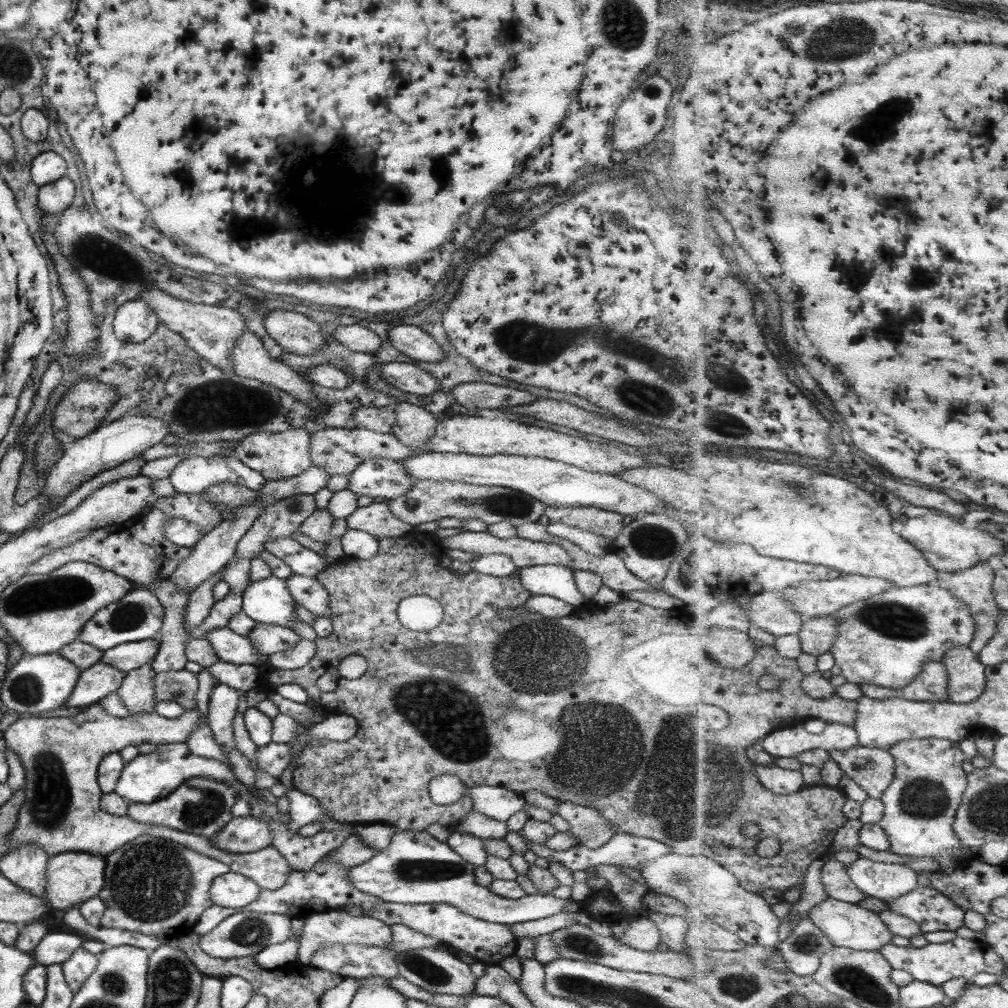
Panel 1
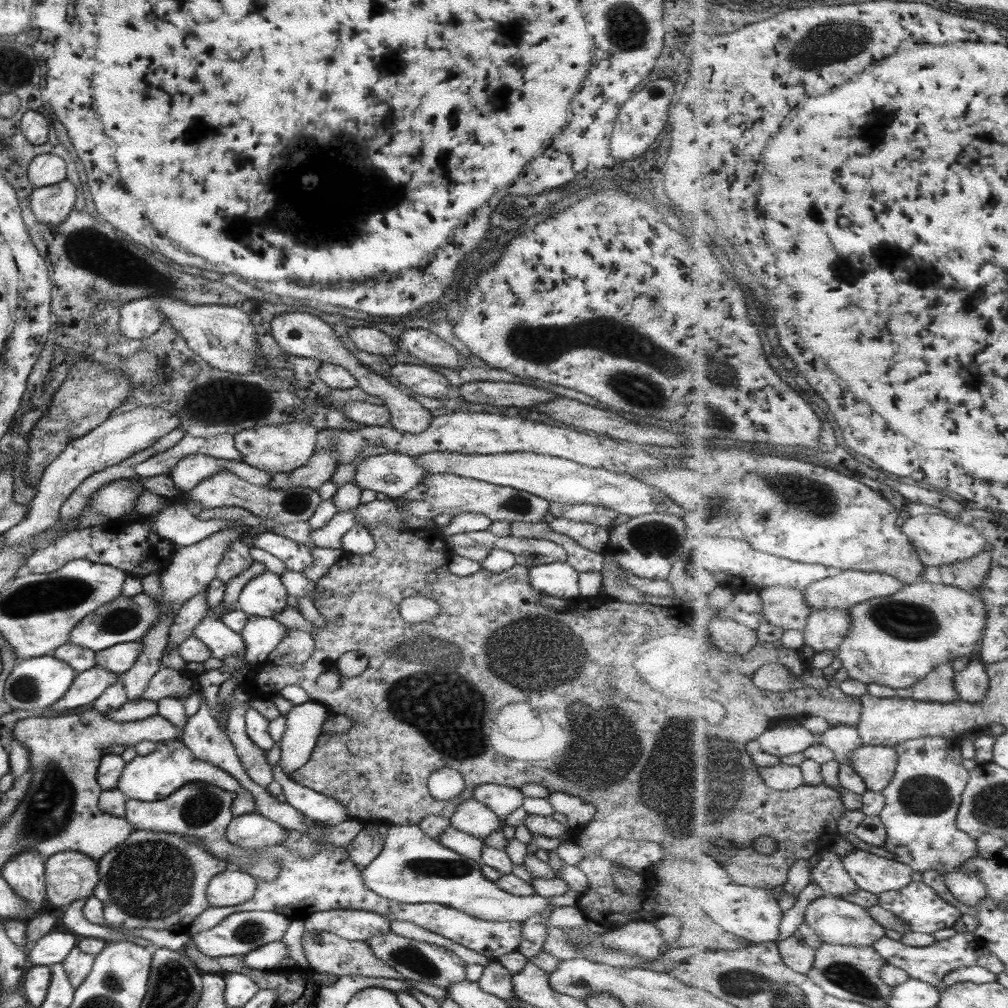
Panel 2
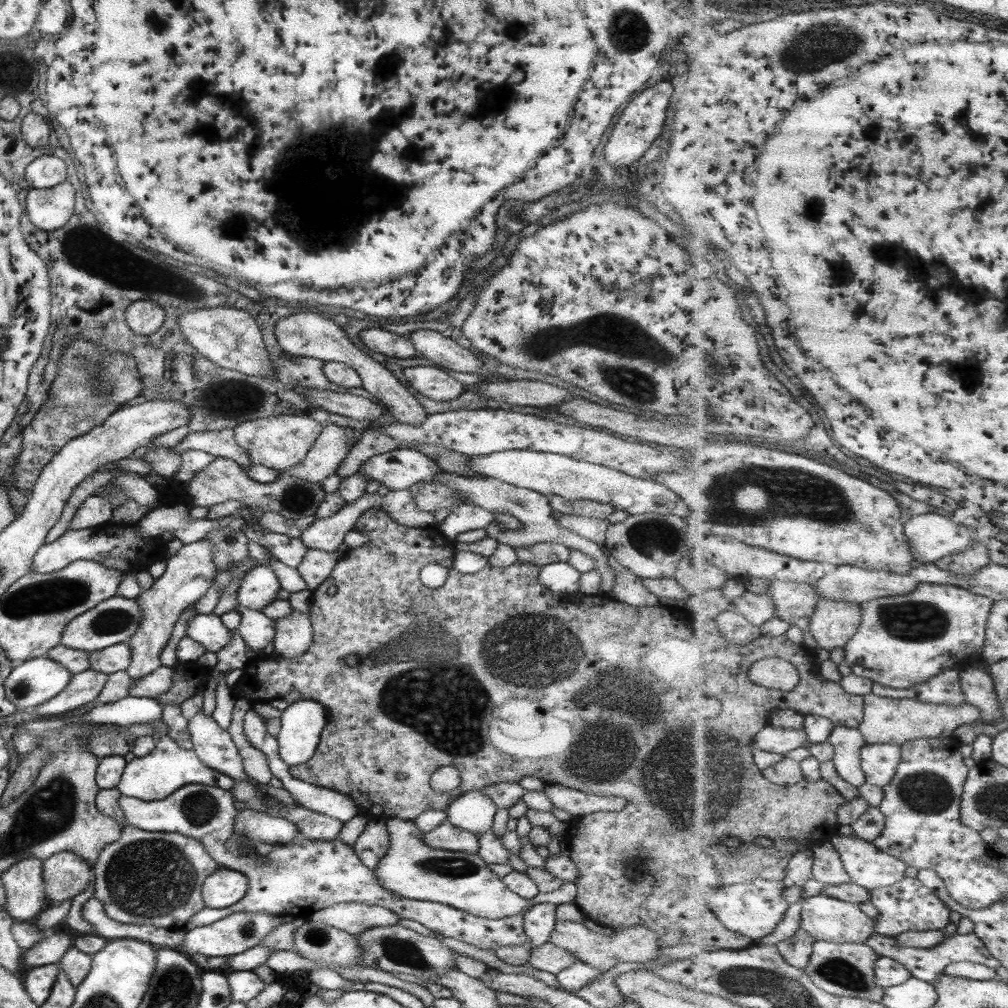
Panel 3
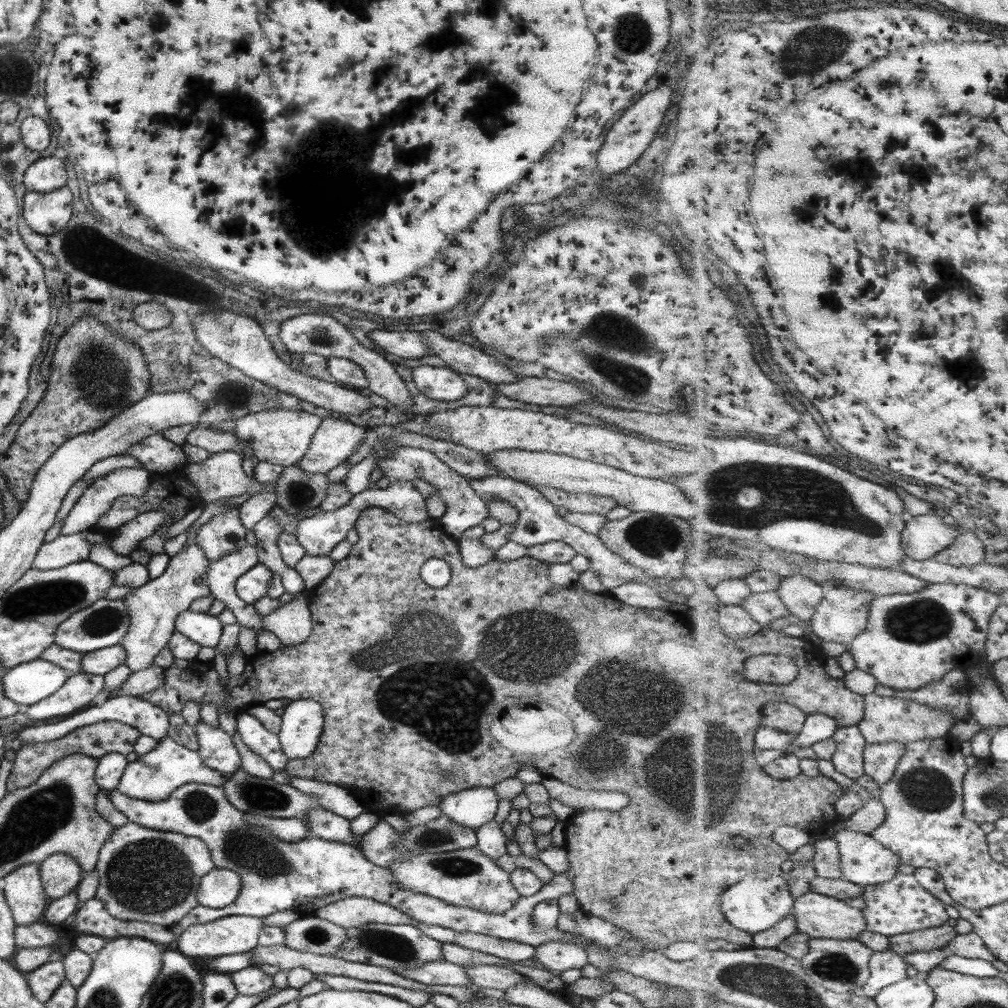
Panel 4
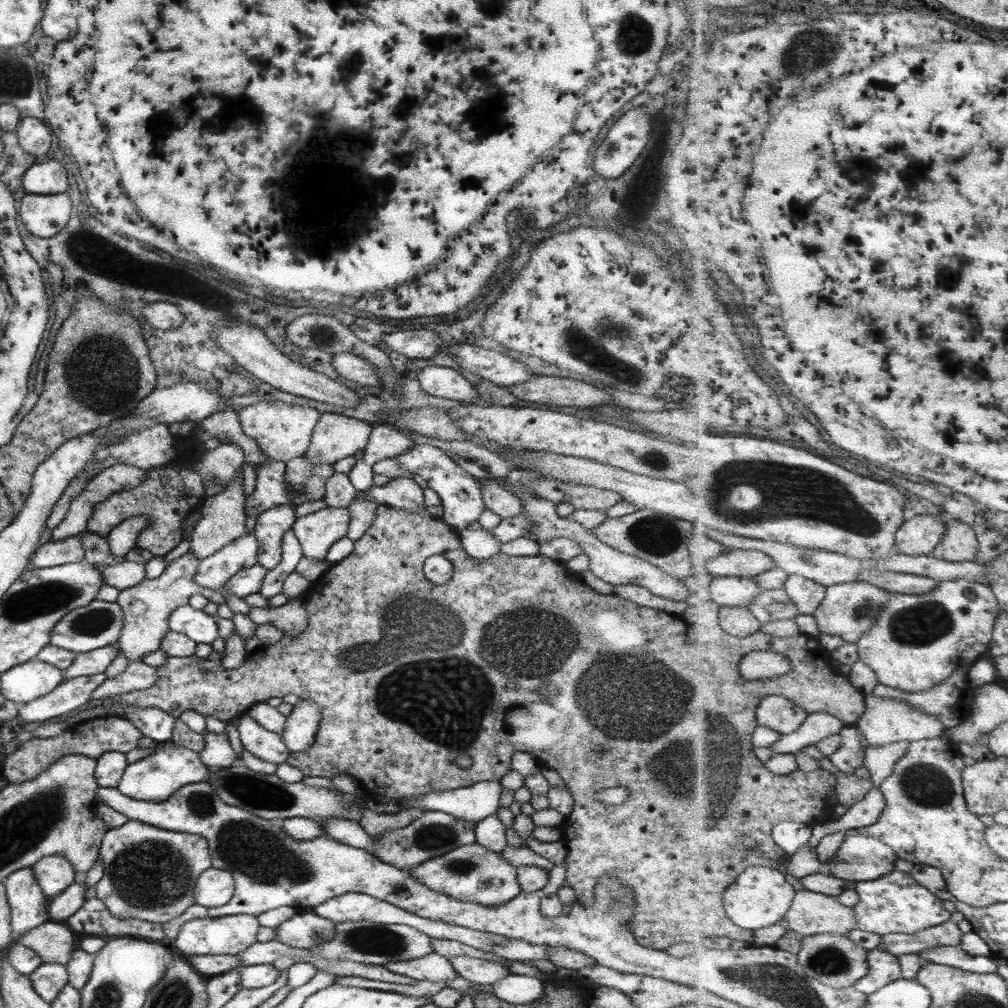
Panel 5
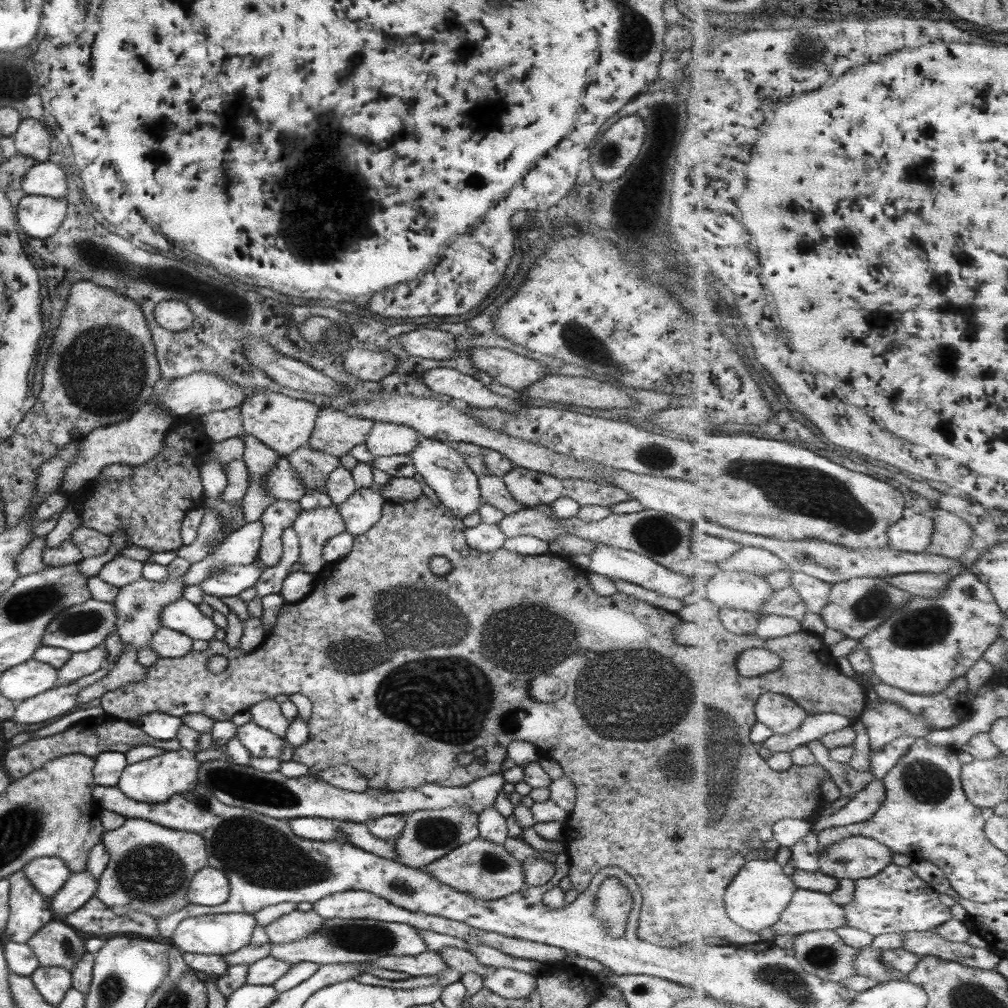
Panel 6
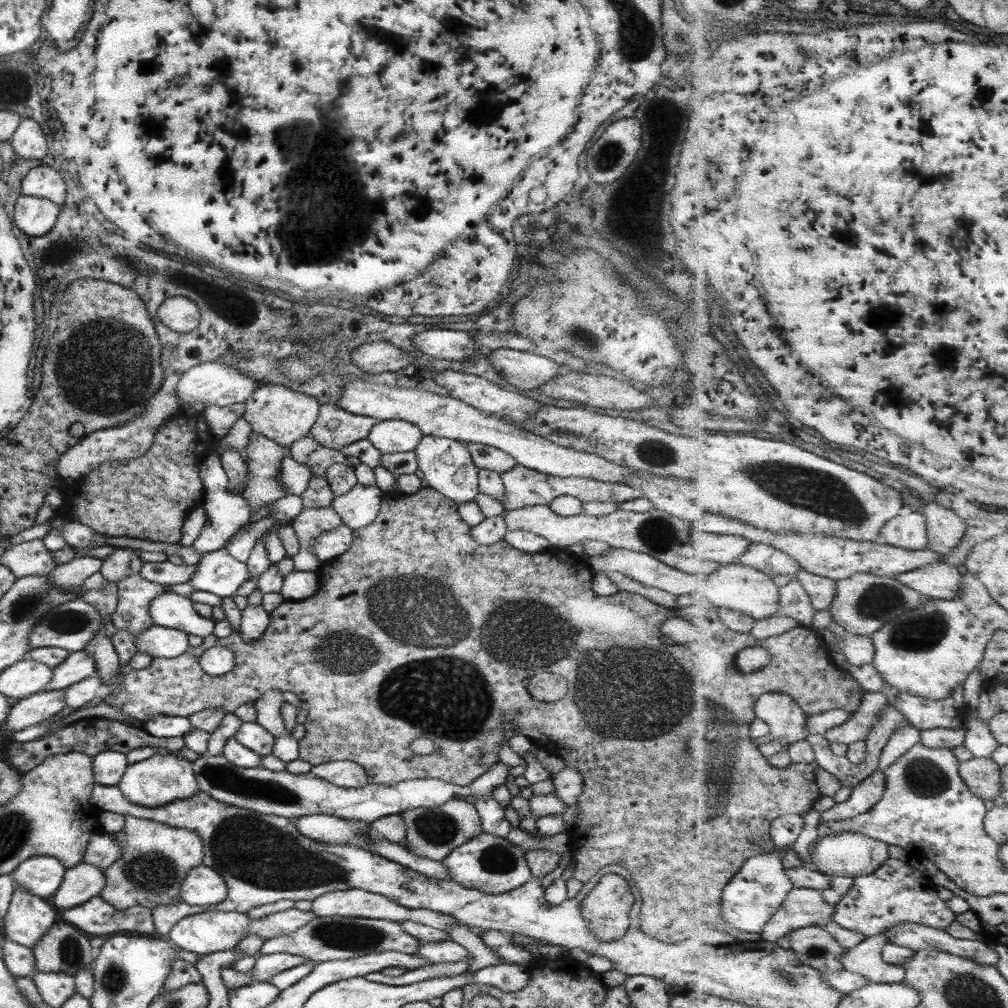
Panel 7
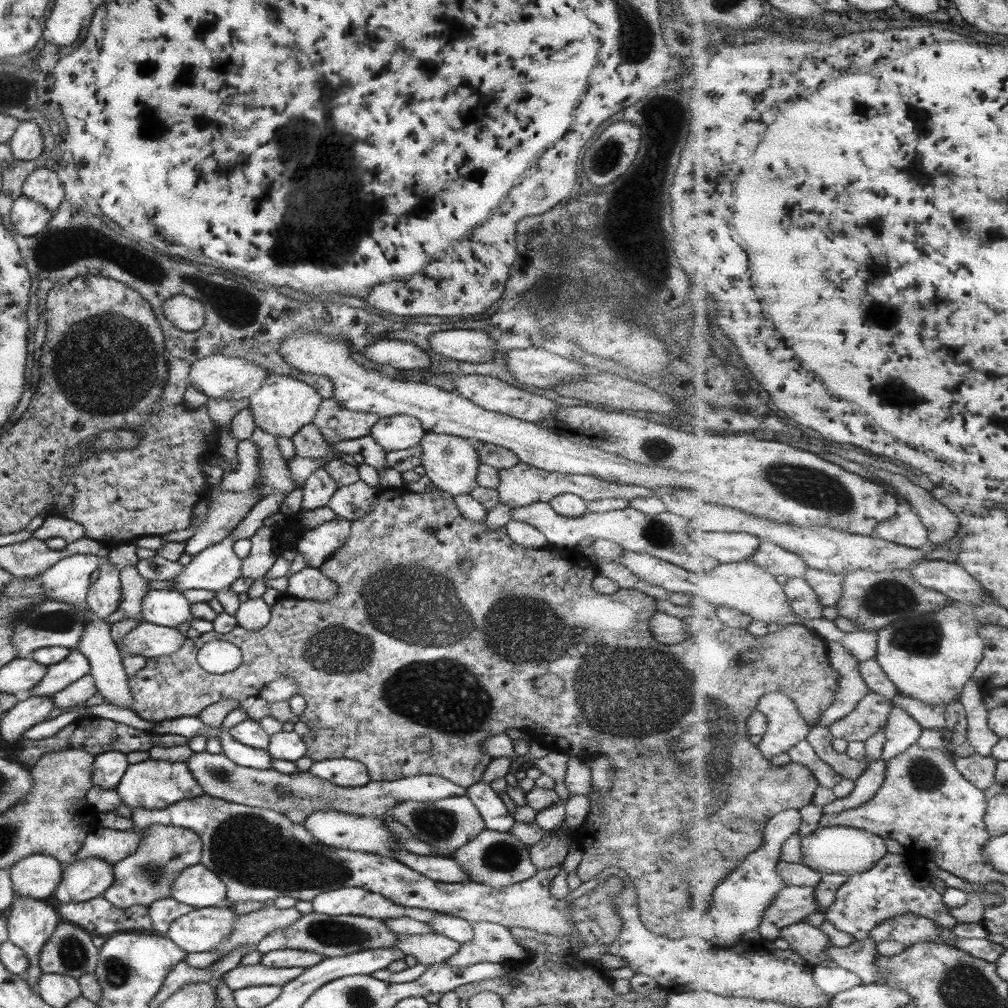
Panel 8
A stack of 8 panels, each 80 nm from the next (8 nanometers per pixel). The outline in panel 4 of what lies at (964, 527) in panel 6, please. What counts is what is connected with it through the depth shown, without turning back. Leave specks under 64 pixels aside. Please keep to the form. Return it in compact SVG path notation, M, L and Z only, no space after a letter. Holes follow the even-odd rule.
M963 530L956 542L934 556L939 562L955 566L975 566L986 560L984 542L971 530Z

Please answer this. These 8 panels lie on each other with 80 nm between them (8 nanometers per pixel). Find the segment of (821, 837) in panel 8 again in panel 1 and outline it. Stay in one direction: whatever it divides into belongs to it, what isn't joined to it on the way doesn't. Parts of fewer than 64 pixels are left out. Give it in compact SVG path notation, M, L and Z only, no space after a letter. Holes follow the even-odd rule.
M859 855L858 859L846 867L854 884L867 896L877 897L885 903L891 903L895 899L917 889L917 874L908 864L887 864L877 860L869 860Z

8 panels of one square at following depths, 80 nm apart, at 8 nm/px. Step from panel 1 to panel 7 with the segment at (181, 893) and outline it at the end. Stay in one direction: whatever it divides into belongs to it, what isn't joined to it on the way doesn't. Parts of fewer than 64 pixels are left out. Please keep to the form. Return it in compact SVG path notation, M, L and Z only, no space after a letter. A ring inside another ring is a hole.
M124 815L123 830L112 838L120 846L120 855L102 872L105 886L99 898L117 910L135 906L150 911L159 905L179 903L179 887L187 873L202 864L202 840L189 830Z

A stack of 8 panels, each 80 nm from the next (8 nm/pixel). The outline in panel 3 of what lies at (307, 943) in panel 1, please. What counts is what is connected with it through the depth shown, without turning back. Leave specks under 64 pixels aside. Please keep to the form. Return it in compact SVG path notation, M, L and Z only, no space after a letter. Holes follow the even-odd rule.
M349 903L334 904L312 912L307 921L321 922L355 936L368 928L399 924L400 919L376 904Z

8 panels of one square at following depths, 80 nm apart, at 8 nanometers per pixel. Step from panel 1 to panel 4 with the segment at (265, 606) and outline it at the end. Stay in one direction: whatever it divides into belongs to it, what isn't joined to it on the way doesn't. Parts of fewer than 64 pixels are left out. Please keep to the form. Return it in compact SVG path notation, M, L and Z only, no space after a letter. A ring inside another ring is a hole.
M254 564L244 572L234 584L234 591L245 604L253 604L263 598L270 589L270 580L273 573L262 564Z

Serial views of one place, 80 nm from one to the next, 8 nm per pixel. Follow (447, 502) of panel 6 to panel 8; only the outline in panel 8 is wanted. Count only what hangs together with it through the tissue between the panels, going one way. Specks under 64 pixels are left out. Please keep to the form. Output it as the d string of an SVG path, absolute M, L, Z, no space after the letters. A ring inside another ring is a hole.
M424 433L418 445L421 451L419 464L423 466L432 486L452 497L458 494L468 495L470 489L476 486L476 472L480 462L467 439L450 434Z

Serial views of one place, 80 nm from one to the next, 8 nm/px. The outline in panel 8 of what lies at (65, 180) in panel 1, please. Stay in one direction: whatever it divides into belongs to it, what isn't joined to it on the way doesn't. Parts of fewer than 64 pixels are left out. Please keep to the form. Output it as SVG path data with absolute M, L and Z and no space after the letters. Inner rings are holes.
M23 195L18 196L12 202L10 209L10 230L14 234L23 236L35 236L35 234L39 234L52 219L55 211L50 211L43 207L42 204Z

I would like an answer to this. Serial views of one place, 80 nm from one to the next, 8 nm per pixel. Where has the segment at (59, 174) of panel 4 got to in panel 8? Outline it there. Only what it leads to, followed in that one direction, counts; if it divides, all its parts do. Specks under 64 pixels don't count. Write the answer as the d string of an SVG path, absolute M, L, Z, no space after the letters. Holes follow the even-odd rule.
M36 168L26 176L20 188L21 194L42 204L50 211L55 210L64 199L64 186L57 174L47 168Z

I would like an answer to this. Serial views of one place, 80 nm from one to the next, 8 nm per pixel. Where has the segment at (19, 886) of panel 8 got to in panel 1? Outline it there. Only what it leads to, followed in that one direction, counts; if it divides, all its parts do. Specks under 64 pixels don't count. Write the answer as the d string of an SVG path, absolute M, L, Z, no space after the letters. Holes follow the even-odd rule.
M64 852L49 856L44 874L45 889L43 899L49 903L51 908L65 910L65 908L72 908L85 900L97 897L101 887L103 887L105 861L102 856L82 852Z

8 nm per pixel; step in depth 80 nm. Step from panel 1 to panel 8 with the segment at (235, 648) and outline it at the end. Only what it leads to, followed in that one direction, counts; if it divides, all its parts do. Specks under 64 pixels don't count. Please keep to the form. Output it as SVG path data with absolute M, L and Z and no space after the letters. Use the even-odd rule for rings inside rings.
M151 589L143 597L141 618L155 626L177 628L179 624L187 622L188 628L193 628L200 635L211 632L212 626L209 620L199 620L190 615L191 605L179 590Z

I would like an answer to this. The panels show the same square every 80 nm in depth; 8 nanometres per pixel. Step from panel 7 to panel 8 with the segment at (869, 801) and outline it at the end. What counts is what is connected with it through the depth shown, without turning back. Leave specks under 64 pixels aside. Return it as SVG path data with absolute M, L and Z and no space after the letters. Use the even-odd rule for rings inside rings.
M882 759L871 761L869 767L863 771L863 775L856 781L856 788L849 797L838 799L824 807L824 813L845 813L852 808L861 807L875 797L879 788L883 787L886 778L887 761Z

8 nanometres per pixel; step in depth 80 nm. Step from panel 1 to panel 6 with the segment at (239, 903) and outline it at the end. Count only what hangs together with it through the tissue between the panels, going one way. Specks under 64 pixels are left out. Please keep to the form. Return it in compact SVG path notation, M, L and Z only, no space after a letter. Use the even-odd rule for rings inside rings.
M209 865L198 870L187 887L187 902L191 907L216 907L229 897L229 884L223 871Z

